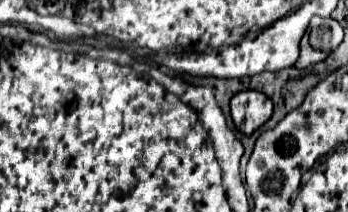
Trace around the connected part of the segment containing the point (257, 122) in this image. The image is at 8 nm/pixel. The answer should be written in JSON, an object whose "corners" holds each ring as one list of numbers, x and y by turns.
{"corners":[[245,90,231,98,231,118,235,122,235,128,247,136,263,126,271,118,271,112,271,100,263,92]]}

